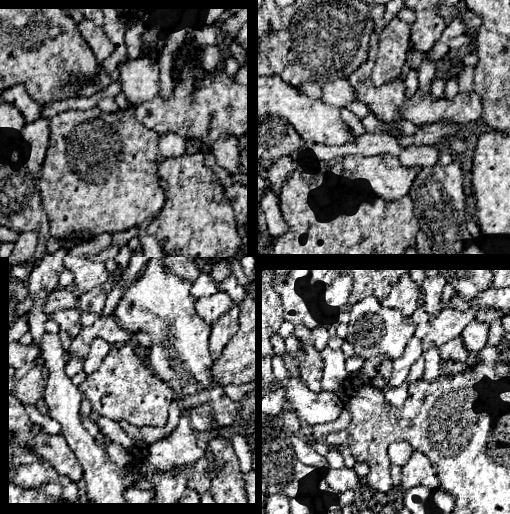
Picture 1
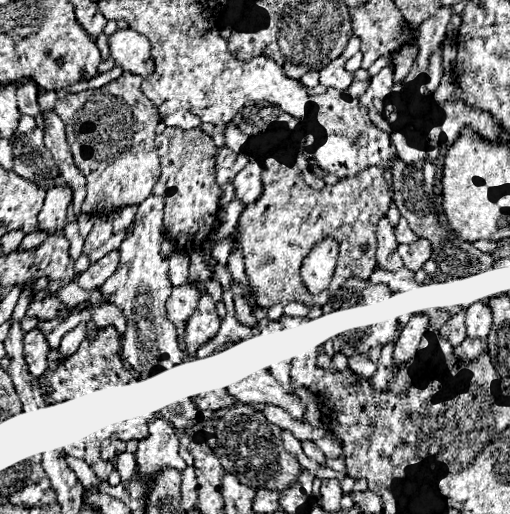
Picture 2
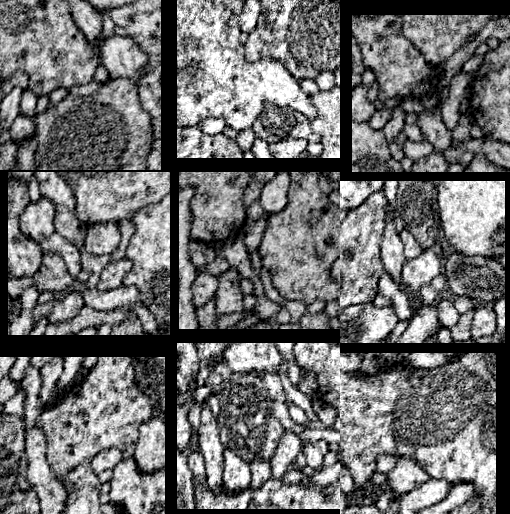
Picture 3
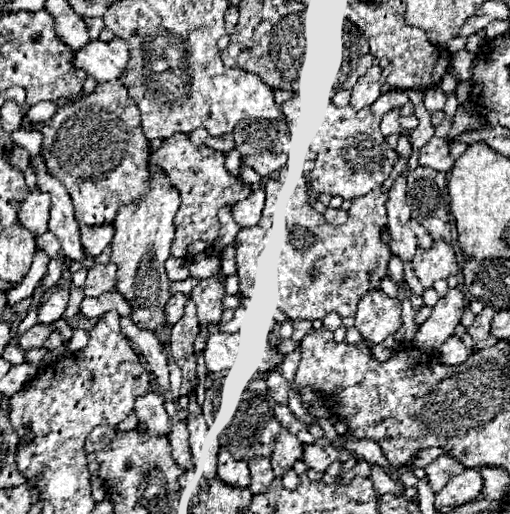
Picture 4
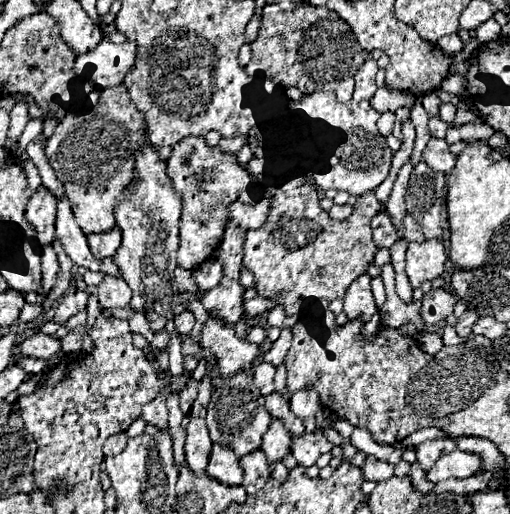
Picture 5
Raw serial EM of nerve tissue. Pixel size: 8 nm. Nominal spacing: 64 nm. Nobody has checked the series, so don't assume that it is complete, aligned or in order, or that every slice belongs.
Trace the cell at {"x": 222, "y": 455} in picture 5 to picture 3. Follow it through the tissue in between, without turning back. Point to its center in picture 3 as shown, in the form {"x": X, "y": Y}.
{"x": 237, "y": 476}

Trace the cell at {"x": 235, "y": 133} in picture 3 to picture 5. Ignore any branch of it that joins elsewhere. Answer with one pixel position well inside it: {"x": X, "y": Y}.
{"x": 232, "y": 145}

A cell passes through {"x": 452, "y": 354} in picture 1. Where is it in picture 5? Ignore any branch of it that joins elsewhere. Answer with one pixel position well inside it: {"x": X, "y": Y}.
{"x": 466, "y": 321}

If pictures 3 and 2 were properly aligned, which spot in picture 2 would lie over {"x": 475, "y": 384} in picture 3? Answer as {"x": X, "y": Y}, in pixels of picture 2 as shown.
{"x": 485, "y": 395}

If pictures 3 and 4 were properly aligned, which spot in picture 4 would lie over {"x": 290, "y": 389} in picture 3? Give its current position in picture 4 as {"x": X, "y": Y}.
{"x": 299, "y": 396}

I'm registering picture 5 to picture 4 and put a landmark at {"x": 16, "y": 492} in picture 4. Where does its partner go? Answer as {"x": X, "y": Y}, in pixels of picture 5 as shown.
{"x": 39, "y": 496}

